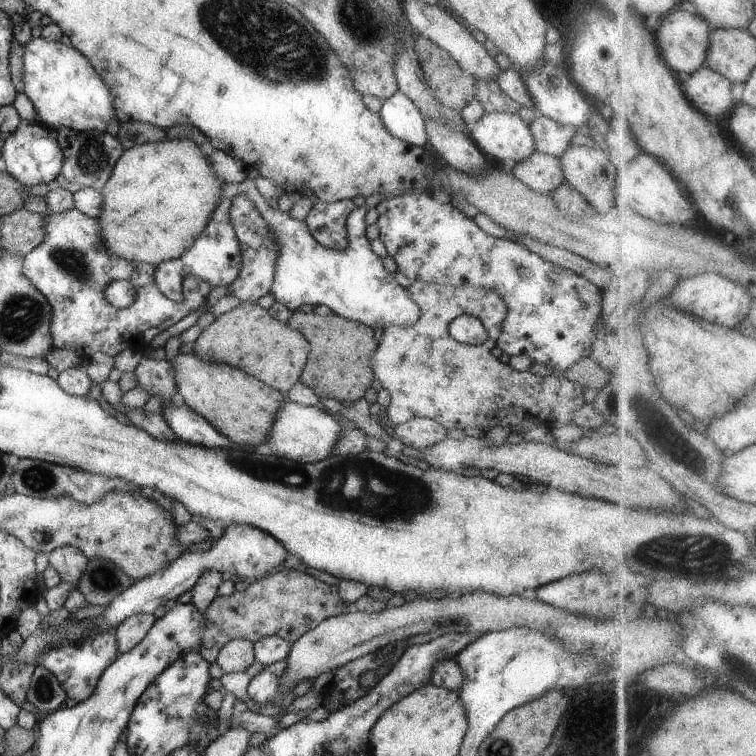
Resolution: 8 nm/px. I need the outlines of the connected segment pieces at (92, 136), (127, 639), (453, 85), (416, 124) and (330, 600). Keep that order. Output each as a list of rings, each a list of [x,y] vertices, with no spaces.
[[[60,128],[56,134],[56,142],[60,145],[64,156],[64,166],[62,166],[60,174],[55,178],[58,184],[72,193],[84,190],[84,188],[101,190],[104,184],[108,182],[115,163],[123,153],[117,135],[108,133],[108,131],[96,132],[96,130],[83,133],[71,128]]]
[[[142,613],[122,620],[116,627],[116,642],[118,642],[120,654],[134,648],[148,634],[156,619],[153,613]]]
[[[416,36],[414,50],[426,78],[438,76],[438,82],[442,86],[432,88],[444,92],[444,98],[436,98],[442,106],[461,111],[476,98],[475,78],[462,70],[446,50],[423,36]]]
[[[402,90],[383,101],[378,116],[382,118],[383,126],[396,138],[410,142],[412,146],[423,147],[426,144],[426,119]]]
[[[304,566],[280,568],[274,575],[250,582],[244,592],[235,591],[231,595],[214,598],[203,614],[200,654],[209,663],[215,662],[224,644],[234,639],[255,643],[266,636],[280,636],[292,644],[323,620],[346,614],[351,609],[352,605],[343,601],[337,587],[310,576]]]

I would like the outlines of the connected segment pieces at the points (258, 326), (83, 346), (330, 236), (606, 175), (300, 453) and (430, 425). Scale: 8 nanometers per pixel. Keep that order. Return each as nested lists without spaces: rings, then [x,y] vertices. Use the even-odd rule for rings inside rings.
[[[256,302],[242,303],[217,317],[194,341],[193,353],[206,362],[227,364],[242,370],[286,395],[300,380],[310,349],[301,332],[274,319]]]
[[[76,208],[60,214],[46,213],[44,232],[46,236],[42,244],[23,258],[22,272],[46,297],[52,307],[50,342],[53,348],[74,350],[81,359],[88,358],[96,352],[115,357],[126,349],[148,351],[150,348],[148,344],[152,345],[152,340],[156,336],[177,327],[180,320],[200,308],[198,302],[184,300],[180,304],[162,294],[154,280],[155,267],[148,263],[128,262],[126,258],[120,258],[118,254],[114,254],[114,250],[108,250],[106,242],[102,242],[102,228],[98,220],[82,214]],[[114,280],[126,280],[133,285],[136,294],[130,306],[116,308],[106,300],[106,287]]]
[[[351,200],[318,201],[308,212],[305,223],[312,237],[325,248],[345,250],[348,246],[346,223],[356,206]]]
[[[599,135],[598,141],[591,147],[590,145],[570,144],[559,161],[562,167],[562,174],[565,181],[574,190],[577,190],[593,210],[600,212],[609,206],[614,206],[613,185],[617,176],[617,167],[612,162],[609,150],[609,135]]]
[[[287,398],[282,402],[282,406],[274,418],[274,426],[270,430],[266,444],[268,444],[271,454],[278,458],[302,464],[314,464],[334,455],[334,446],[340,440],[340,432],[345,427],[344,424],[340,424],[335,414],[330,415],[326,410],[304,406]]]
[[[415,416],[408,422],[396,425],[391,431],[393,438],[400,440],[403,446],[426,450],[447,437],[447,428],[435,420]]]

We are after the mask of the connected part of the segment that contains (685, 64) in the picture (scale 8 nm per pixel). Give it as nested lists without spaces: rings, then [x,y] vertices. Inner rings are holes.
[[[678,9],[658,20],[656,25],[658,26],[658,42],[662,46],[662,54],[675,71],[684,77],[689,77],[707,66],[706,62],[710,56],[710,46],[712,46],[715,30],[709,19],[704,18],[698,12],[692,14],[686,10]]]

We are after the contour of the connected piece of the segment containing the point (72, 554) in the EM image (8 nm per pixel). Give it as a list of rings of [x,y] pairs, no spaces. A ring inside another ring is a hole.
[[[60,546],[46,554],[49,565],[60,574],[62,580],[76,585],[89,563],[89,558],[78,548]]]

